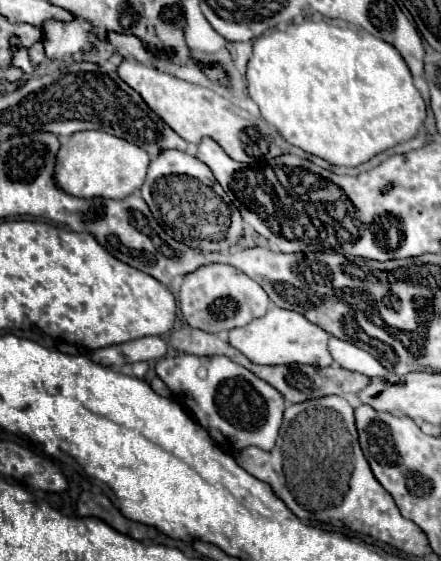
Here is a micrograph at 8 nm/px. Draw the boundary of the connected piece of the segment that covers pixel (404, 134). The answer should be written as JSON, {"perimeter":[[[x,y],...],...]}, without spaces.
{"perimeter":[[[303,21],[285,31],[273,31],[253,41],[253,55],[247,61],[247,91],[261,109],[263,119],[295,147],[317,155],[333,165],[355,167],[373,155],[409,141],[425,119],[425,103],[399,51],[365,29],[341,29],[325,21]]]}

